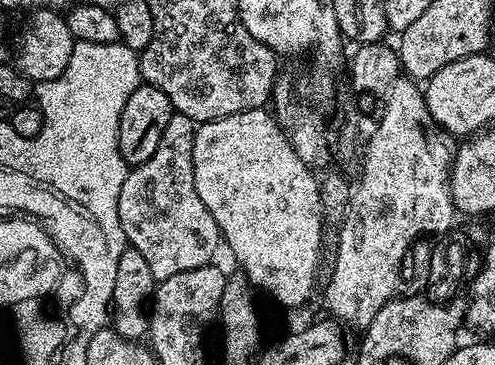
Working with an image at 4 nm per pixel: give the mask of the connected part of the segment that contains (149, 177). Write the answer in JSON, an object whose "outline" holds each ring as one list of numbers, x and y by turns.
{"outline":[[175,112,170,116,166,129,162,132,162,140,158,140,158,148,150,160,129,169,126,180,122,184,122,192,118,192,118,220,122,224,125,243,131,249,142,252,150,272,154,272,157,283,170,280,170,276,178,276,178,272,190,272,194,268,202,268,213,261,216,249,222,246,220,229,210,216,210,208,202,204,202,196,198,196,198,188,194,188,194,136,197,123,190,116,182,116]]}

